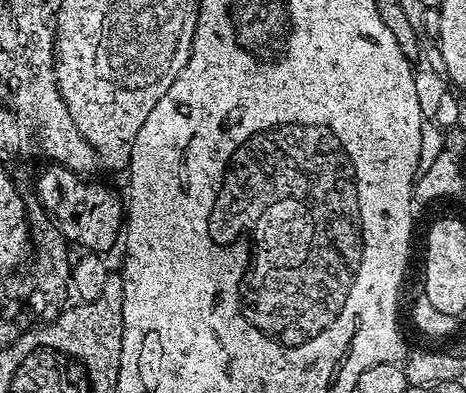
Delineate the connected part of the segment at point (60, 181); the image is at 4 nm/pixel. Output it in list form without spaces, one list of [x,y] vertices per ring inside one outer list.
[[[65,168],[57,171],[59,174],[53,178],[52,175],[46,174],[38,182],[38,198],[43,210],[58,223],[59,226],[65,228],[72,235],[75,243],[83,242],[85,249],[90,252],[105,252],[114,246],[114,241],[119,241],[120,235],[124,230],[124,198],[117,194],[110,186],[101,186],[98,182],[90,182],[94,180],[76,180],[75,174]]]

